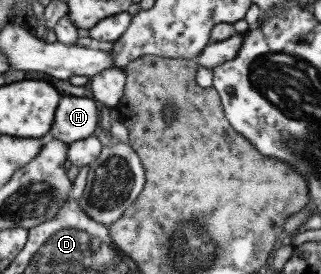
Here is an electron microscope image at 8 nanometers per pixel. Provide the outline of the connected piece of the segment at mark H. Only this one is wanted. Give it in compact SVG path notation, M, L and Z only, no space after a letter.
M63 95L49 133L65 145L96 135L100 127L99 107L93 97Z

